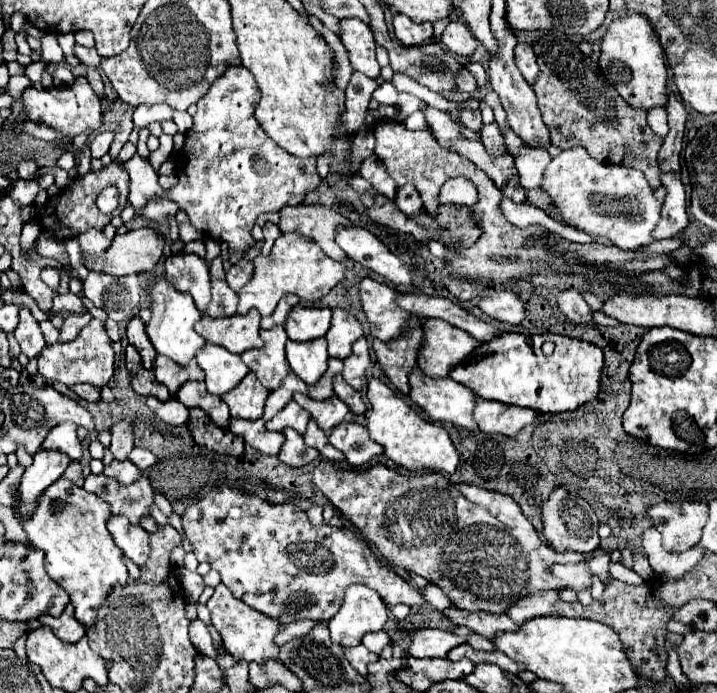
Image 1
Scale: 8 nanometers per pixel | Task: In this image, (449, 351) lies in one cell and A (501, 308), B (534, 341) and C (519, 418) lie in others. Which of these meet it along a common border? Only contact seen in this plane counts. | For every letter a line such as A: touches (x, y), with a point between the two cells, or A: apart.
A: apart
B: touches (465, 360)
C: apart

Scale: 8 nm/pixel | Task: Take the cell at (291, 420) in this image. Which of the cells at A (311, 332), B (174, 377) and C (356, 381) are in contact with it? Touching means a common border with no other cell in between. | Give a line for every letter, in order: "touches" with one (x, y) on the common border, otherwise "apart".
A: apart
B: apart
C: apart

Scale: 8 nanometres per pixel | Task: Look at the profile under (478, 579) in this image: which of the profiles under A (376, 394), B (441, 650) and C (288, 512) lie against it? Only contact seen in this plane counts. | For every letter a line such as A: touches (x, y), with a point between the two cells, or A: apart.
A: touches (430, 471)
B: apart
C: touches (384, 560)

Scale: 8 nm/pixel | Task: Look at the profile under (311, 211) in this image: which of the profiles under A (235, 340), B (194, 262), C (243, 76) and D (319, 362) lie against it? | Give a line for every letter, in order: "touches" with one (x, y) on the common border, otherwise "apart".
A: apart
B: apart
C: touches (291, 204)
D: apart

